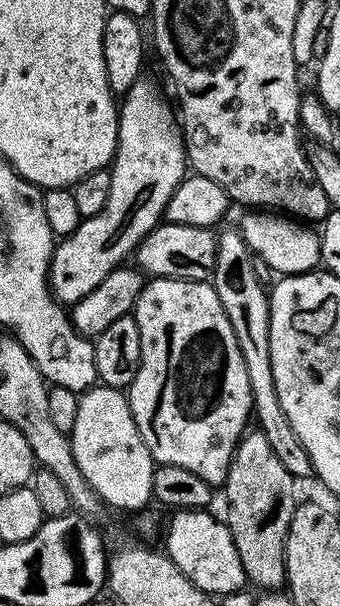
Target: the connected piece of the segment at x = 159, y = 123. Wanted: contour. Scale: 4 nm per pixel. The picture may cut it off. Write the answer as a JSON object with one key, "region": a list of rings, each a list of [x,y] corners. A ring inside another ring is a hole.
{"region":[[[141,79],[137,83],[133,83],[133,87],[129,87],[127,93],[122,94],[121,104],[119,105],[119,130],[117,131],[117,147],[115,148],[115,159],[110,166],[111,182],[109,183],[109,199],[105,199],[105,207],[101,207],[101,211],[97,211],[97,215],[85,217],[80,220],[78,227],[67,237],[62,238],[56,244],[55,250],[51,252],[51,272],[49,274],[49,284],[51,287],[51,295],[64,307],[76,305],[81,299],[85,299],[85,295],[89,295],[89,291],[93,291],[93,287],[97,287],[97,283],[101,283],[101,279],[105,279],[105,275],[109,275],[109,271],[120,268],[124,264],[126,257],[130,258],[138,249],[140,243],[145,239],[145,235],[149,235],[149,231],[153,231],[164,220],[167,204],[169,199],[173,199],[173,191],[177,191],[177,187],[183,181],[185,174],[188,172],[187,150],[183,143],[183,135],[181,132],[180,122],[177,120],[176,110],[159,94],[159,89],[153,82],[148,79]]]}

